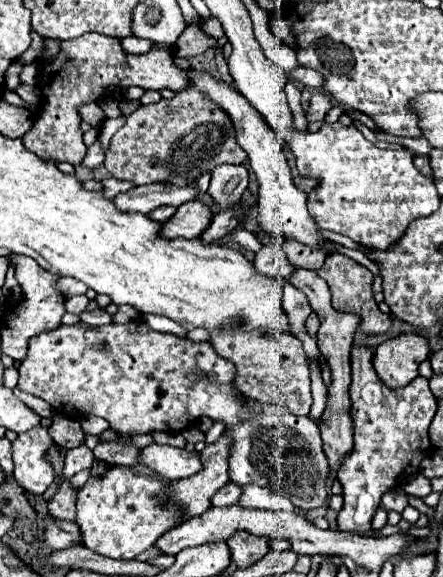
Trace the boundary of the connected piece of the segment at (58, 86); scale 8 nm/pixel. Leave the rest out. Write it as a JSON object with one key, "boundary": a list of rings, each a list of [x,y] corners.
{"boundary":[[[91,32],[75,40],[57,40],[59,52],[53,58],[45,58],[47,38],[43,38],[43,52],[39,58],[39,68],[51,78],[37,78],[41,90],[41,110],[33,120],[31,130],[23,136],[23,144],[43,160],[69,162],[79,166],[85,158],[87,146],[83,144],[81,114],[79,108],[89,102],[99,102],[107,96],[107,90],[125,90],[129,86],[139,86],[147,90],[169,88],[179,92],[187,86],[187,76],[173,64],[173,56],[165,50],[151,50],[147,54],[127,54],[121,48],[119,38],[103,36]]]}

